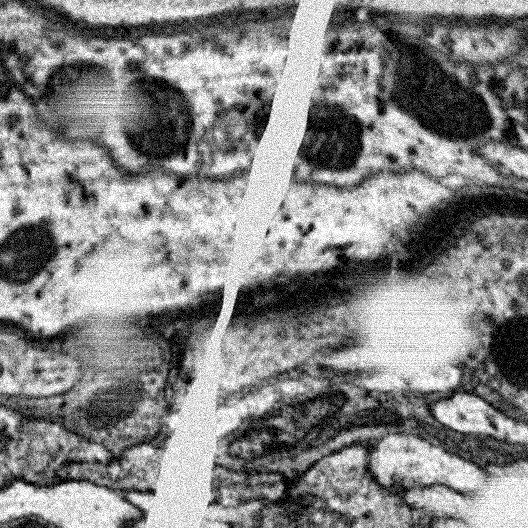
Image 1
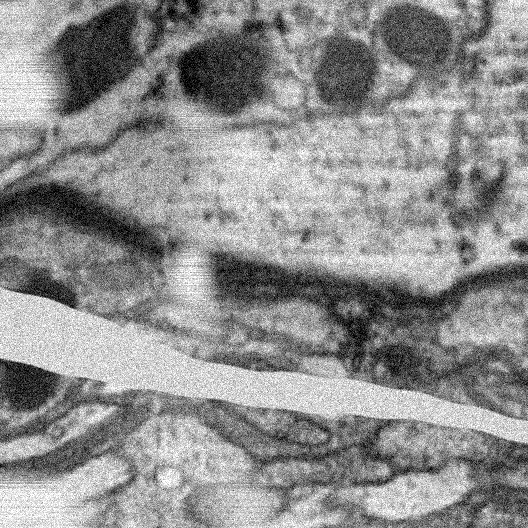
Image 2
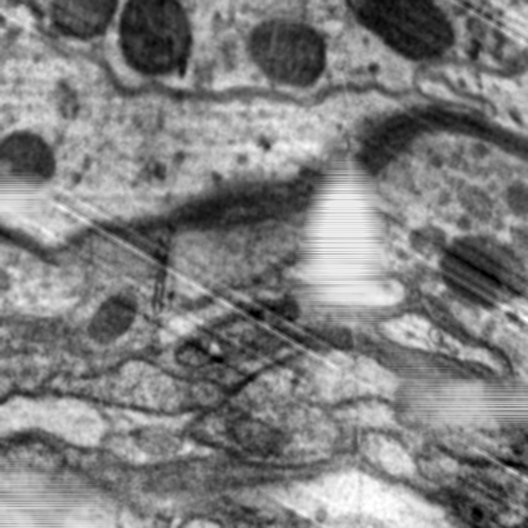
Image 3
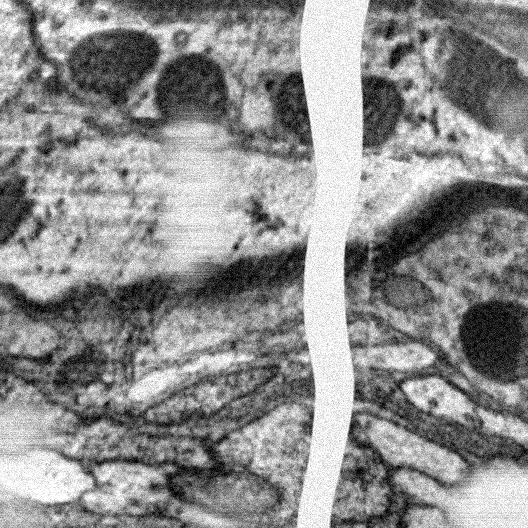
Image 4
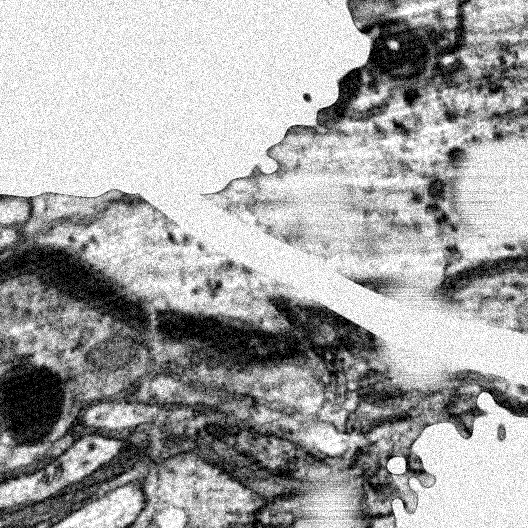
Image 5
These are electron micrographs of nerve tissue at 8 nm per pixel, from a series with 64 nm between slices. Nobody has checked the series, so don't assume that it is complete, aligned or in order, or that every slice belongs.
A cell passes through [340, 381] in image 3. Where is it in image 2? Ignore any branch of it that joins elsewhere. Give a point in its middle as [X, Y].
[96, 477]

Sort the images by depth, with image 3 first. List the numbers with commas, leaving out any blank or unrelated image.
3, 1, 4, 5, 2

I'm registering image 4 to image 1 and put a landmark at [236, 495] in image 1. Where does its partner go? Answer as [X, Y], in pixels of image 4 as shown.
[141, 457]

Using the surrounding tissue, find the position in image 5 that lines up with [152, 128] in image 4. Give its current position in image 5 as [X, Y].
[331, 118]

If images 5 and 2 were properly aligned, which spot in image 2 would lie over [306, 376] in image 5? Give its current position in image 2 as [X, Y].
[315, 309]

